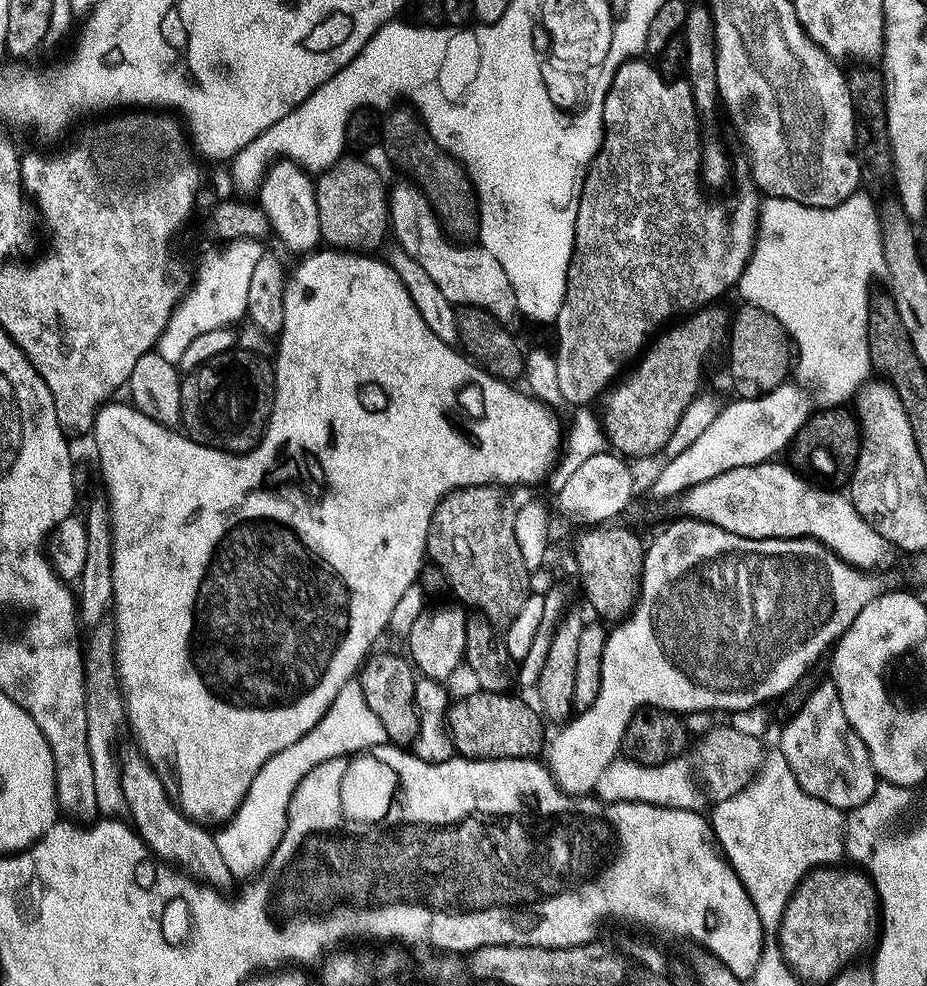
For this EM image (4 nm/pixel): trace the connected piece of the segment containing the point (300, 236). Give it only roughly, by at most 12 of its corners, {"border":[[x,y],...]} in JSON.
{"border":[[269,163],[258,203],[274,236],[321,243],[316,186],[300,165]]}

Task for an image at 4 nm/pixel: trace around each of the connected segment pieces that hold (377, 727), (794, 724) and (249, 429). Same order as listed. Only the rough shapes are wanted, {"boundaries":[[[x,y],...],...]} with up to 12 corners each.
{"boundaries":[[[359,683],[274,754],[215,833],[233,877],[255,877],[314,766],[387,740]],[[835,683],[780,732],[798,786],[851,810],[874,794],[870,754]],[[222,352],[181,379],[194,442],[251,452],[268,425],[274,368]]]}

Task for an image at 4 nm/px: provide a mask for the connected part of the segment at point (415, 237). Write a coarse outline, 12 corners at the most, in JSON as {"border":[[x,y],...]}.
{"border":[[411,182],[388,193],[390,232],[453,306],[511,325],[502,262],[451,239]]}

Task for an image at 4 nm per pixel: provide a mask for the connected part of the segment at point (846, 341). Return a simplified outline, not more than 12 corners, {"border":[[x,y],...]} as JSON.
{"border":[[760,201],[738,293],[838,408],[869,379],[880,217]]}

